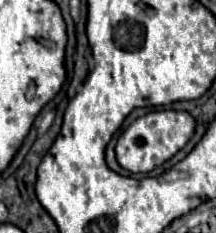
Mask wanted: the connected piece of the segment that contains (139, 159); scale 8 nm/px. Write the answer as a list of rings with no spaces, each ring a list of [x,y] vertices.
[[[152,111],[138,117],[118,139],[116,159],[130,173],[150,173],[172,159],[194,135],[196,119],[188,111]]]

